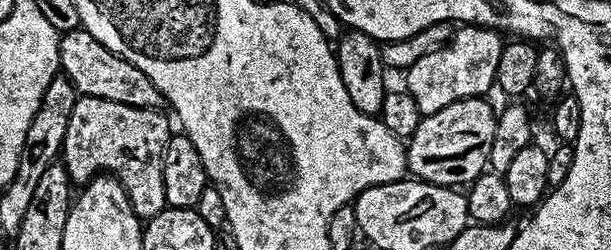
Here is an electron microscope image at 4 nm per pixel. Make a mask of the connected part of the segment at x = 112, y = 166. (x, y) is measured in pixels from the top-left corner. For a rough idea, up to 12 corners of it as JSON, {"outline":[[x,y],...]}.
{"outline":[[77,97],[62,163],[120,183],[147,220],[168,206],[159,109]]}

